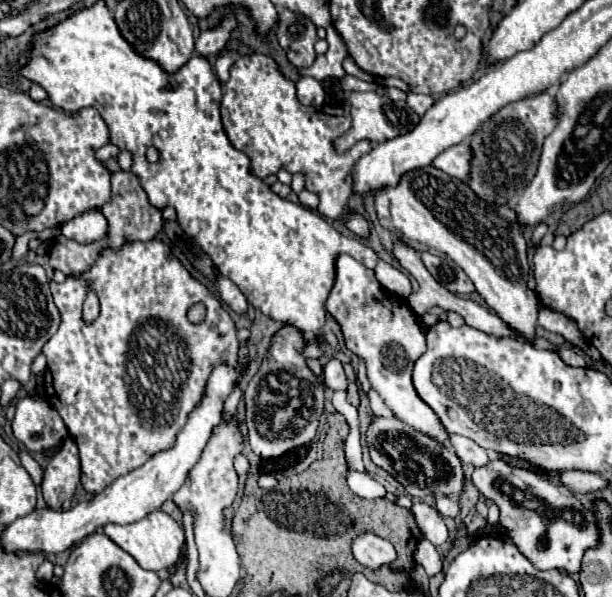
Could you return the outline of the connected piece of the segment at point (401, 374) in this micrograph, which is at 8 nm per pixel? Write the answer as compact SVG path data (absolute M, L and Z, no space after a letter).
M340 255L336 261L336 283L328 297L328 313L340 323L346 347L366 361L372 389L384 399L392 413L412 429L432 435L432 439L436 439L442 447L448 447L450 433L440 427L436 413L416 395L416 389L412 387L412 367L416 359L424 355L426 339L406 301L398 295L390 295L378 283L374 271L366 269L354 257Z

